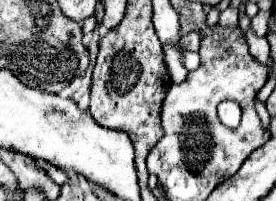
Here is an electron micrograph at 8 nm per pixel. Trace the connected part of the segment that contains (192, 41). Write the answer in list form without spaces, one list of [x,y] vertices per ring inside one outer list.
[[[188,33],[180,39],[180,47],[186,51],[198,51],[200,47],[200,35],[198,33]]]

